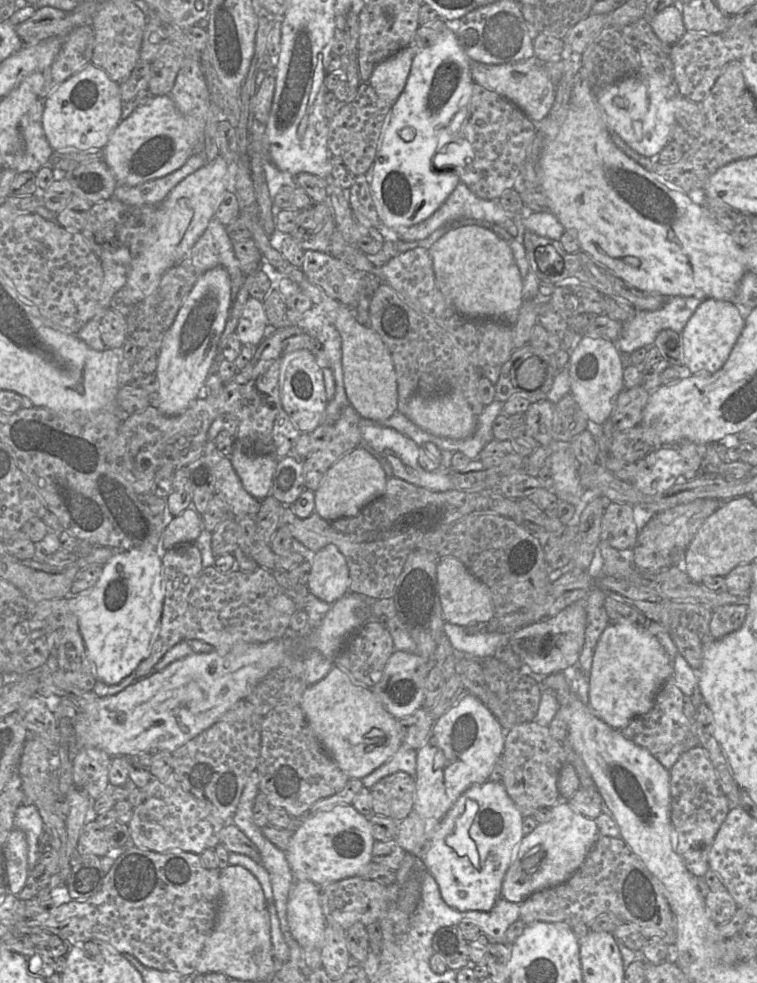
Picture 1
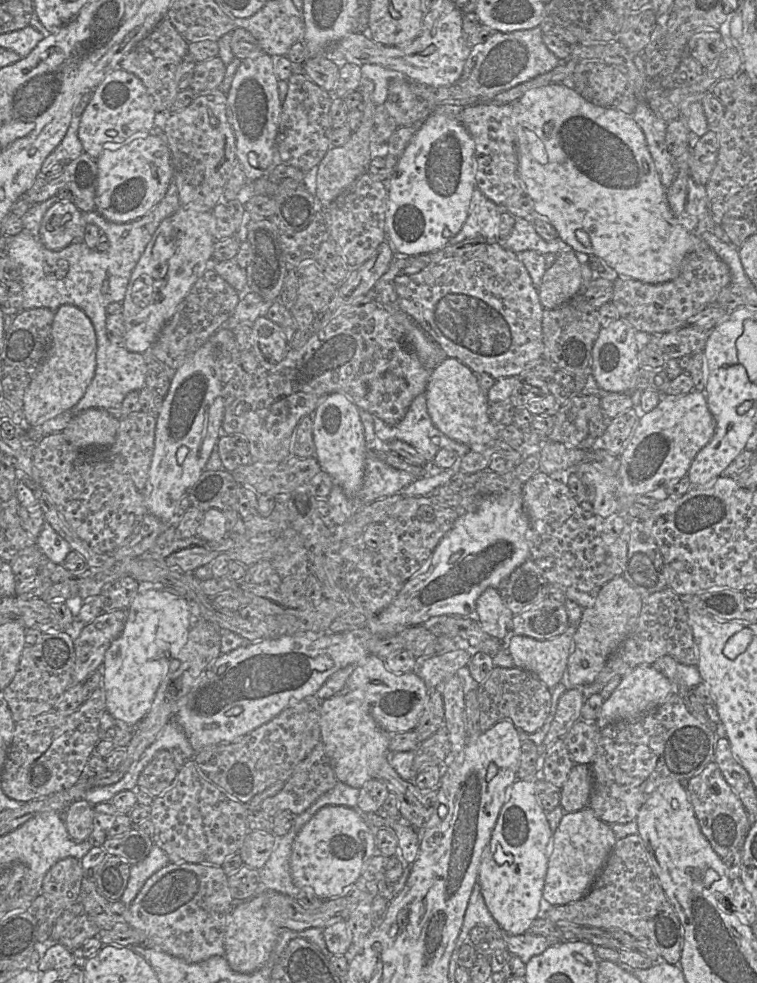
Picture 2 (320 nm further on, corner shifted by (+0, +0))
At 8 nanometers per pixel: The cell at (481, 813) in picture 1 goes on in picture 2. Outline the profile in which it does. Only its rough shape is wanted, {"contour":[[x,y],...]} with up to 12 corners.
{"contour":[[517,779],[479,867],[510,935],[538,918],[553,832]]}

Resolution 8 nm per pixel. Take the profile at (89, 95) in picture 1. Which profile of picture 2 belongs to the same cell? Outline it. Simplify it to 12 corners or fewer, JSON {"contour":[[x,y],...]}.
{"contour":[[123,69],[92,91],[78,136],[97,160],[104,149],[153,132],[143,82]]}

